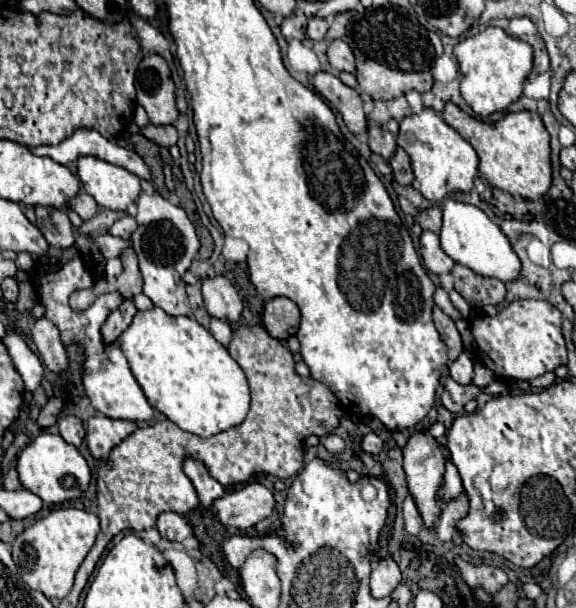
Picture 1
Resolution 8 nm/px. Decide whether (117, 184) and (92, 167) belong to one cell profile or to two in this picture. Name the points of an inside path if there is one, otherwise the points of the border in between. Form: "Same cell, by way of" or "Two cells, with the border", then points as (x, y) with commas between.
Same cell, by way of (105, 178)

